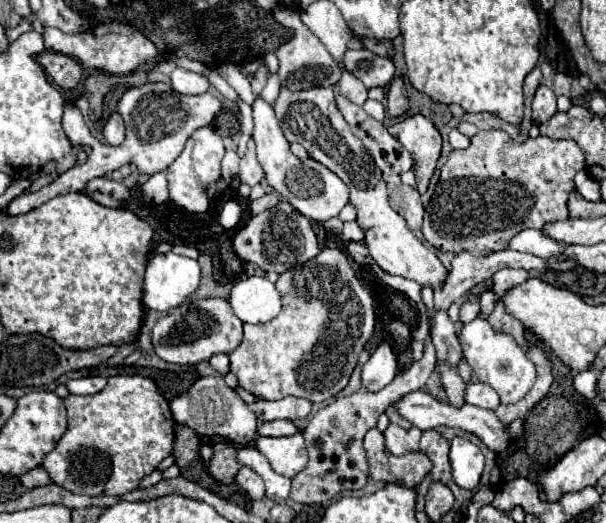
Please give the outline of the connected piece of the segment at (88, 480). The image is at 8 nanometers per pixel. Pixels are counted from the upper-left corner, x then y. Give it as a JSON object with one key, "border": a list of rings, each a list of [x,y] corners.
{"border":[[[112,376],[102,392],[94,396],[66,396],[64,398],[68,410],[68,430],[58,440],[56,448],[48,452],[42,460],[42,468],[48,472],[50,480],[72,494],[86,496],[122,496],[134,488],[138,488],[140,480],[156,470],[156,466],[170,456],[174,444],[174,418],[166,398],[158,392],[154,380],[144,376]]]}

